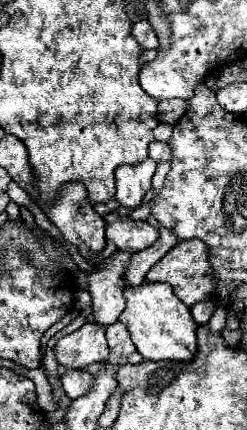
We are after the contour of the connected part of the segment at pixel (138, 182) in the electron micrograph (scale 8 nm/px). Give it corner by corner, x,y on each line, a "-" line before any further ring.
150,157
134,167
126,167
126,165
118,167
116,169
116,195
114,195
118,205
126,209
138,209
142,205
144,195
150,189
154,171
156,171
156,163

